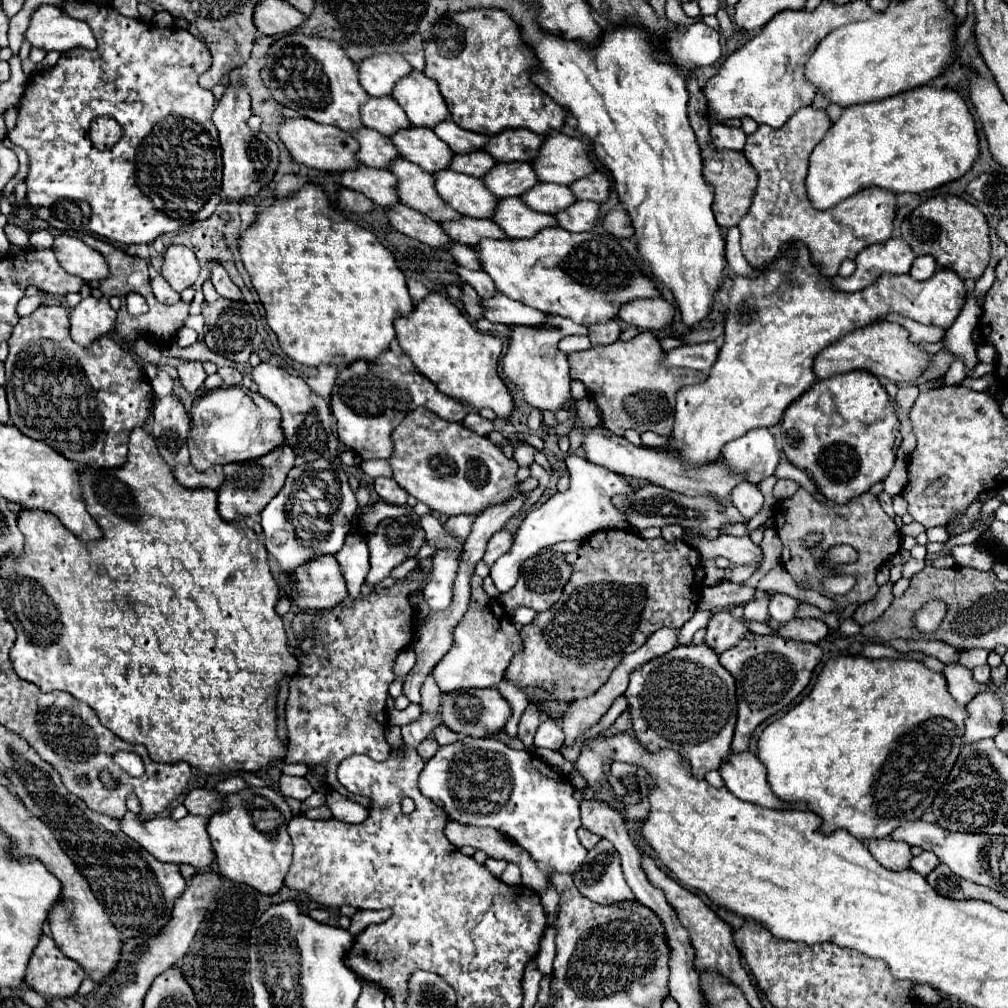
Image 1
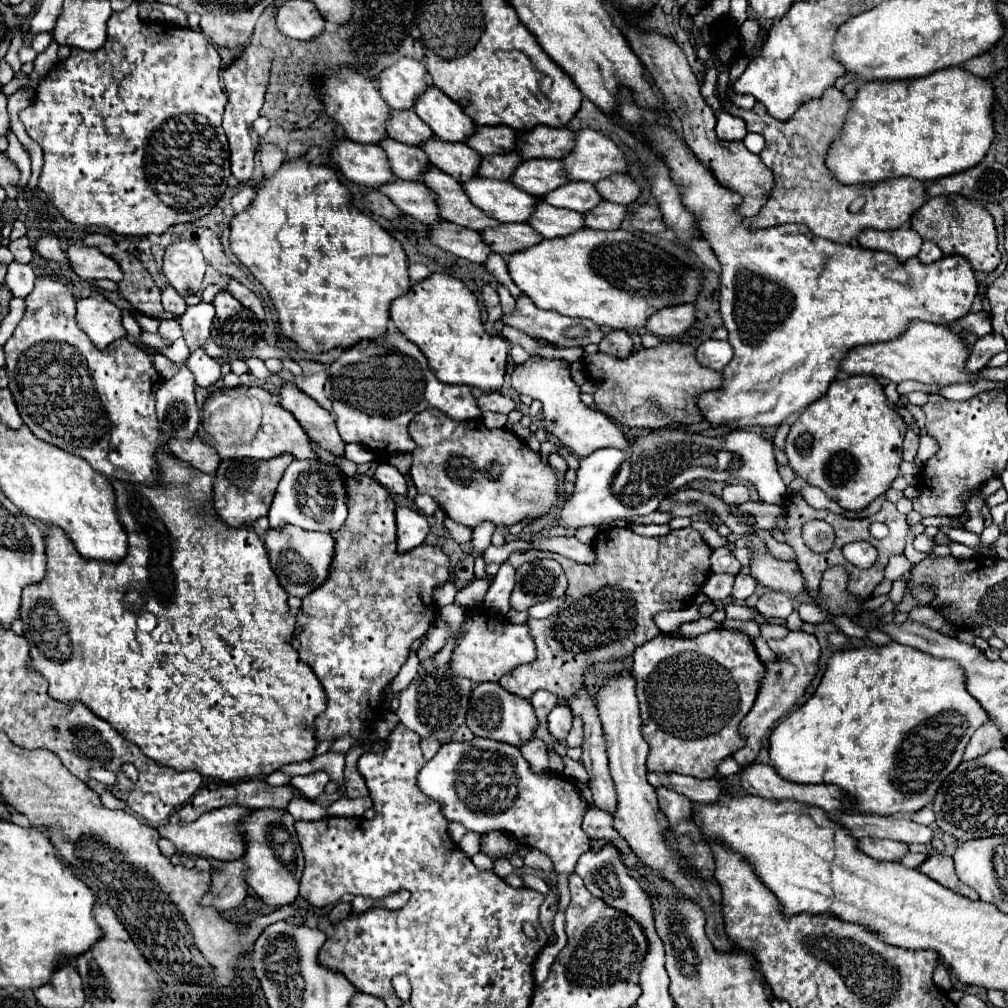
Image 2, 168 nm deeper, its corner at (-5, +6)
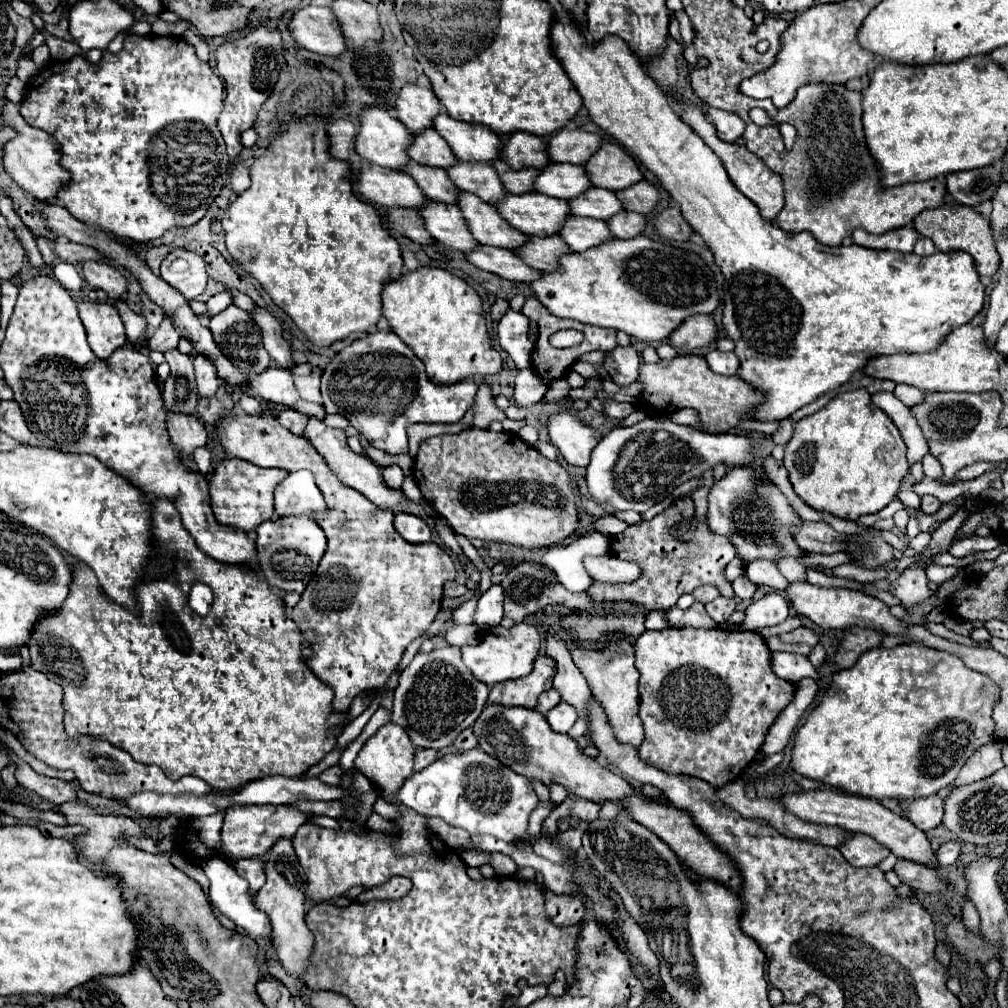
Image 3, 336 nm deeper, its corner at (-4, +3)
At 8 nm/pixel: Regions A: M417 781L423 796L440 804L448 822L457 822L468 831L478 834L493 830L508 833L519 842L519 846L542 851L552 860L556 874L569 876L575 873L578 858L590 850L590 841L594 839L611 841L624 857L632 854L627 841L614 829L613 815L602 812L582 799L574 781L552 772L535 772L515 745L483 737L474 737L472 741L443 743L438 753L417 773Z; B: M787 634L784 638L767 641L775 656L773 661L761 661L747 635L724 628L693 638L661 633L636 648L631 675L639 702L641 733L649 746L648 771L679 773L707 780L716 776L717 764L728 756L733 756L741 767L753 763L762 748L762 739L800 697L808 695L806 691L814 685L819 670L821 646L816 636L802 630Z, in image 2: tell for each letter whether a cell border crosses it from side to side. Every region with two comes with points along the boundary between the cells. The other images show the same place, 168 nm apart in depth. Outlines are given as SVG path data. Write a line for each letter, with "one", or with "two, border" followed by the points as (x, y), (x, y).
A: two, border (591, 806), (583, 815), (580, 826), (583, 832), (591, 839)
B: two, border (761, 661), (764, 672), (755, 698), (738, 725), (738, 733), (744, 744), (733, 755)

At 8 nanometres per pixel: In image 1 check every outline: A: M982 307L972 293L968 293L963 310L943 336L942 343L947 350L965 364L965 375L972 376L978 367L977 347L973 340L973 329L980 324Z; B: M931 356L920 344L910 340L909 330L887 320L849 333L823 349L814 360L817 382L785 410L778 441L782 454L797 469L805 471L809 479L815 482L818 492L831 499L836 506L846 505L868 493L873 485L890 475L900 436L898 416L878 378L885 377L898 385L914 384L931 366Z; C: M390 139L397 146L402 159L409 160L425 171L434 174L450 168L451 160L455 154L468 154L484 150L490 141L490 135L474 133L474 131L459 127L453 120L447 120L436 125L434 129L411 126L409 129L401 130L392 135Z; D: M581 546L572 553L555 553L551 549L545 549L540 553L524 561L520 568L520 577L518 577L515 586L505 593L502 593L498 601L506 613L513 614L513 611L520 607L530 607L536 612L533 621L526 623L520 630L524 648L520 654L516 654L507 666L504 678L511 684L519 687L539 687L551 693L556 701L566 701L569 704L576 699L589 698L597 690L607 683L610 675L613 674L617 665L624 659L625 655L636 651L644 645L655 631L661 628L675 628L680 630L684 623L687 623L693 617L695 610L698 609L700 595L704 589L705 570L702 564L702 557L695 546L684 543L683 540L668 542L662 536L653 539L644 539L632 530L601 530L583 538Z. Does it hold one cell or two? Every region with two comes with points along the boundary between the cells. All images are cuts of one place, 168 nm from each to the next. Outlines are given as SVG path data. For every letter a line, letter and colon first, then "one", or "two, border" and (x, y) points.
A: one
B: two, border (878, 377), (862, 370), (849, 370), (818, 380)
C: two, border (432, 129), (443, 141), (455, 153)
D: two, border (564, 555), (564, 560), (571, 568), (569, 579), (558, 601), (546, 610), (536, 612)

